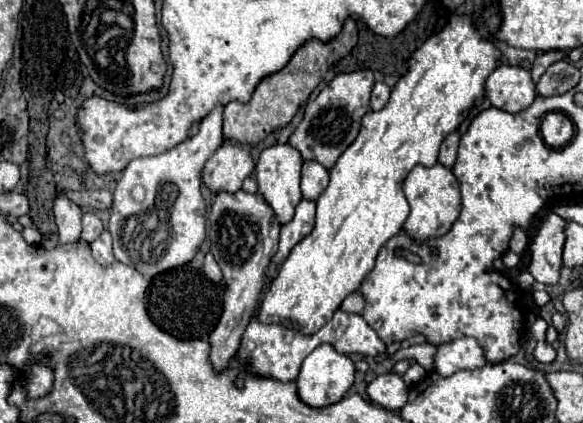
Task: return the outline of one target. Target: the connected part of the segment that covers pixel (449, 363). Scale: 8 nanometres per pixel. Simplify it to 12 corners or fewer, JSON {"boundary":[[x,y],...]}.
{"boundary":[[473,337],[437,347],[433,371],[453,375],[485,365]]}

